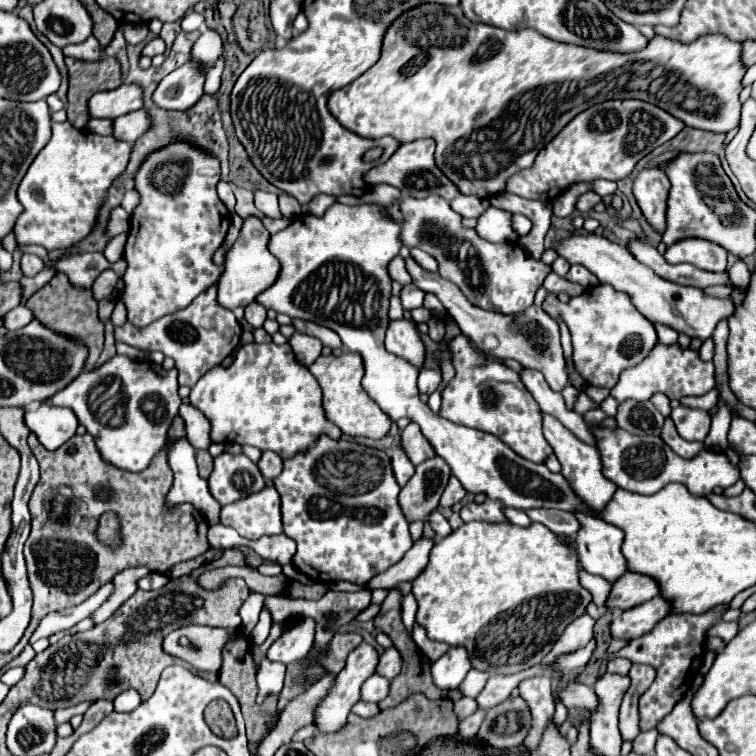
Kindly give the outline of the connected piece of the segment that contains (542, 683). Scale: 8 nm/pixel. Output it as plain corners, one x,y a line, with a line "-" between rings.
547,676
527,678
519,684
519,696
529,704
533,714
533,728
529,728
529,736
523,740
523,746
531,754
535,752
545,728
549,726
555,714
555,702
551,696
551,680

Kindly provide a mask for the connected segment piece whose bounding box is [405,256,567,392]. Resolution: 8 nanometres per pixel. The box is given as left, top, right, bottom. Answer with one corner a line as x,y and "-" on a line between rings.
411,256
405,262
407,262
407,270
413,278
413,284
417,288
421,288
423,292
433,292
441,300
441,304
447,308
447,312
455,318
461,332
465,336
469,336
471,342
481,352
495,356
497,360
513,358
513,360
521,362
525,368
539,370
555,392
563,390
563,386
567,384
567,374
565,374
565,360
563,360
563,350
561,350
561,342
559,342
559,324
551,316
547,316
539,306
529,306
525,312
521,312
517,316
489,312
489,310
469,304
469,300
459,292
459,288
453,282
441,278
439,272
429,272
429,270
421,268

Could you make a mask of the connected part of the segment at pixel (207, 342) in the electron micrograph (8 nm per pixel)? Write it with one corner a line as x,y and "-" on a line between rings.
213,284
201,296
197,296
197,300
189,304
189,308
163,316
161,320
145,328
135,328
133,324
127,322
125,326
115,328
115,340
145,352
159,350
165,356
173,358
179,372
179,386
191,388
211,366
221,364
227,356
231,356
241,338
241,324
235,320
231,310
225,310
217,304
215,294
217,294
217,286

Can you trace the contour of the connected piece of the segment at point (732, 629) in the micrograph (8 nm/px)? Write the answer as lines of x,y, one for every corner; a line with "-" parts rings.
719,620
709,632
707,636
719,636
723,642
729,642
735,634
739,632
739,622
725,622
725,620

